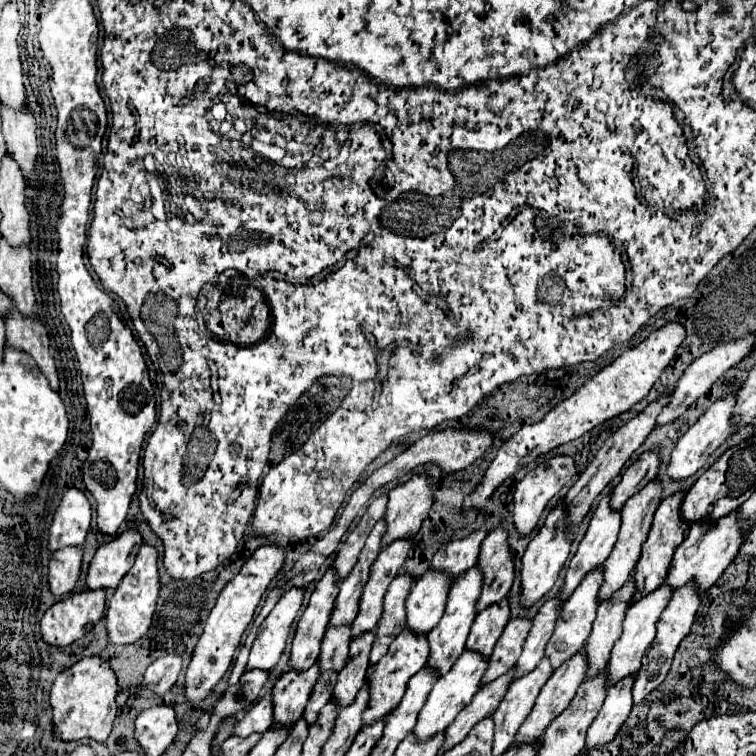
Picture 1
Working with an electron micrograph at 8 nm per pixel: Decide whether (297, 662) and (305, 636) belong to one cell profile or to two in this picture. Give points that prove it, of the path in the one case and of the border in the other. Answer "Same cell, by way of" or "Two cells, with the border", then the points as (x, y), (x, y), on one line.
Same cell, by way of (304, 650)

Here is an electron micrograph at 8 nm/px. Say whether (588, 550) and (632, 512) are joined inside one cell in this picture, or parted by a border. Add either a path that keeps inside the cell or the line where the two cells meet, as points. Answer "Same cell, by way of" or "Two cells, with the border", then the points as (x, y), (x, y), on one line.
Two cells, with the border (604, 566), (604, 562), (611, 554), (618, 539), (622, 523), (621, 511)

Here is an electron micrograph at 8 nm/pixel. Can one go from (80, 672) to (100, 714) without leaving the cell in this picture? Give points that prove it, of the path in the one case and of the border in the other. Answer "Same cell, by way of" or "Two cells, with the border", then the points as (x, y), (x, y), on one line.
Same cell, by way of (87, 694)

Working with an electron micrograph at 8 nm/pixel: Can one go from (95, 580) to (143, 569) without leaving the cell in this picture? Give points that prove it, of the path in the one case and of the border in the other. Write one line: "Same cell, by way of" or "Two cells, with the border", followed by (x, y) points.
Two cells, with the border (109, 593), (121, 584), (127, 571), (134, 565), (136, 556), (139, 554), (144, 542)

